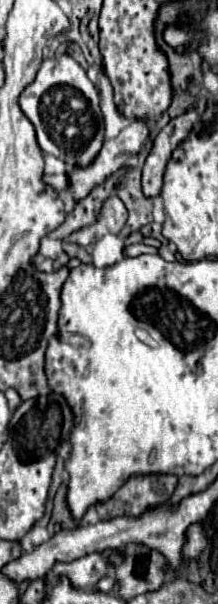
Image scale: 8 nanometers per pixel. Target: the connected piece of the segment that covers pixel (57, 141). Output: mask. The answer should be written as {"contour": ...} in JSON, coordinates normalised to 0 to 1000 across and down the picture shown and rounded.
{"contour":[[[312,89],[211,96],[165,132],[110,146],[92,179],[165,212],[174,242],[312,275],[404,275],[450,258],[477,235],[477,195],[450,172],[450,149],[394,126],[394,116]]]}

